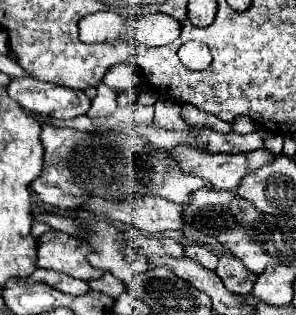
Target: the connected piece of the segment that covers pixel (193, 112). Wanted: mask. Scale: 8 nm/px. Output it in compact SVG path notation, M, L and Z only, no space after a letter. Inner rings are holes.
M181 105L181 117L191 127L207 127L207 129L217 131L217 133L233 131L233 123L225 123L225 121L217 119L215 115L209 115L193 105Z

